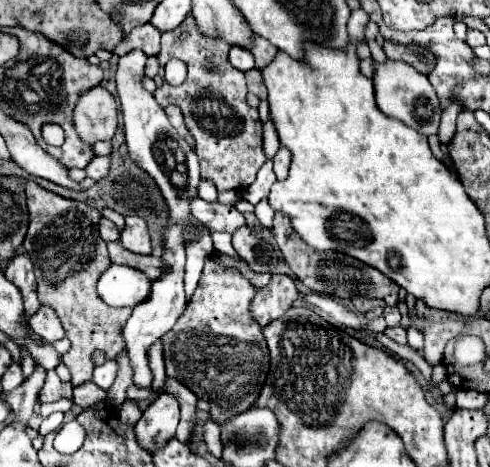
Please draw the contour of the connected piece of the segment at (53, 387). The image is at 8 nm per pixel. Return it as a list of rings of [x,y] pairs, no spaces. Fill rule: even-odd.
[[[48,371],[46,383],[44,383],[42,391],[40,391],[40,401],[42,403],[52,403],[52,401],[58,401],[62,397],[72,399],[72,389],[74,389],[72,383],[64,383],[56,375],[56,371]]]

